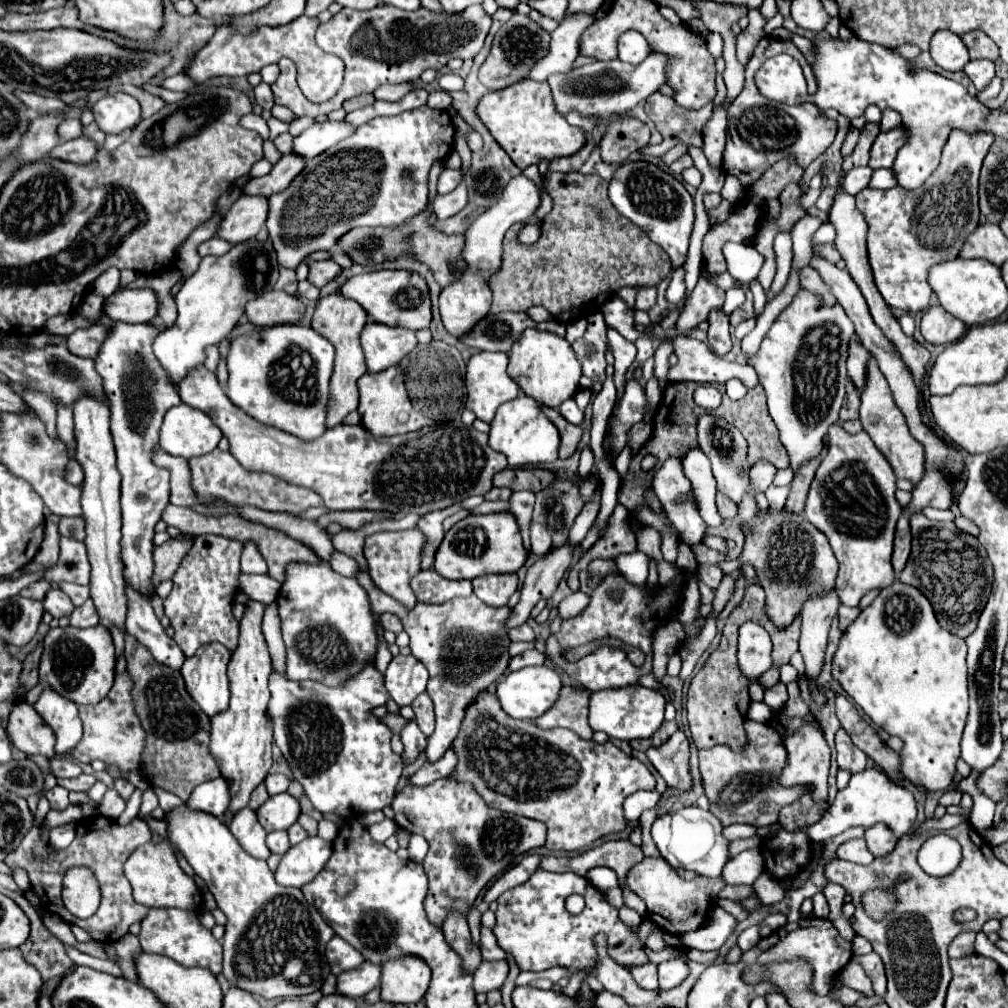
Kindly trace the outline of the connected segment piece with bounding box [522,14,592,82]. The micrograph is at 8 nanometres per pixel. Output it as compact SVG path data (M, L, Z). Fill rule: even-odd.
M572 16L564 18L560 26L552 32L548 54L538 58L530 72L522 80L534 82L548 82L552 74L566 74L572 70L572 62L578 58L578 42L580 34L590 26L592 18L588 16Z

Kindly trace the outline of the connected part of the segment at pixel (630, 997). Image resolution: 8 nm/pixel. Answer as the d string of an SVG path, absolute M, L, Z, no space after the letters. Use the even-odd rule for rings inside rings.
M598 934L594 939L598 954L596 978L608 992L622 996L630 1006L648 1006L652 1000L656 1000L656 996L660 996L660 988L648 992L634 982L632 974L626 972L626 968L618 968L618 964L608 956L604 935Z

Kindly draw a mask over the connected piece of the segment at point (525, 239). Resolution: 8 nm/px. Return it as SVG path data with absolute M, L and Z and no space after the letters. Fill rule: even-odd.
M530 224L518 232L518 242L520 244L534 244L538 240L538 236L540 236L540 224Z

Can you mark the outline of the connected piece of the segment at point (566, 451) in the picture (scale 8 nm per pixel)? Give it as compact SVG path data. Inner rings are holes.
M542 408L542 410L544 410L544 414L554 422L554 426L558 426L558 430L560 430L560 438L562 438L560 458L562 458L562 460L570 458L570 456L576 452L576 448L578 448L578 444L580 444L580 440L582 440L582 428L570 424L568 420L564 420L562 414L560 414L558 410L554 410L554 408Z

